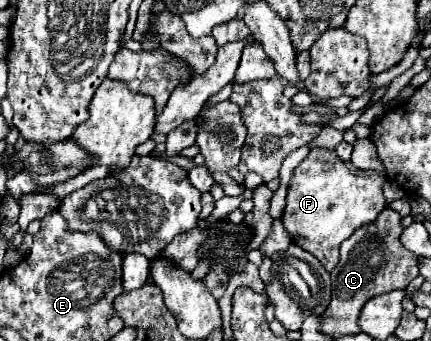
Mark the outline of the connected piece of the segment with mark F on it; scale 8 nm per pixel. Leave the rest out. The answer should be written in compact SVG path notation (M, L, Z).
M312 149L294 169L288 185L282 223L298 247L318 257L320 263L332 271L340 259L340 243L360 225L374 221L386 207L382 183L384 177L376 171L356 169L350 161L342 161L334 151Z

